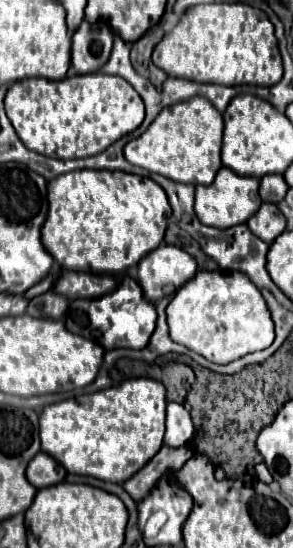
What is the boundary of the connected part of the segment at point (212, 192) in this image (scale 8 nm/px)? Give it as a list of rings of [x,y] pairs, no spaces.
[[[225,166],[217,172],[213,184],[195,188],[195,214],[197,214],[199,222],[203,222],[205,226],[219,228],[219,230],[247,222],[257,212],[259,206],[261,206],[259,180],[237,176],[233,170],[229,170]]]

